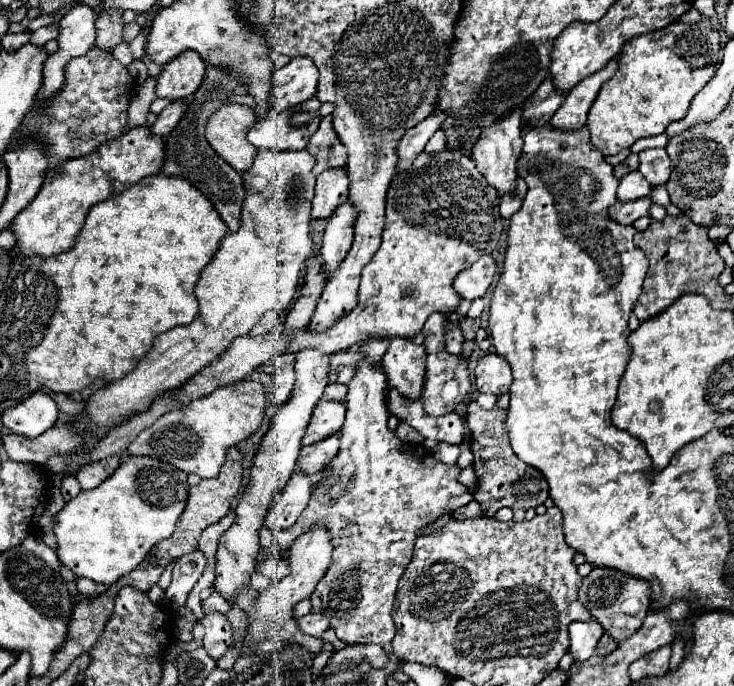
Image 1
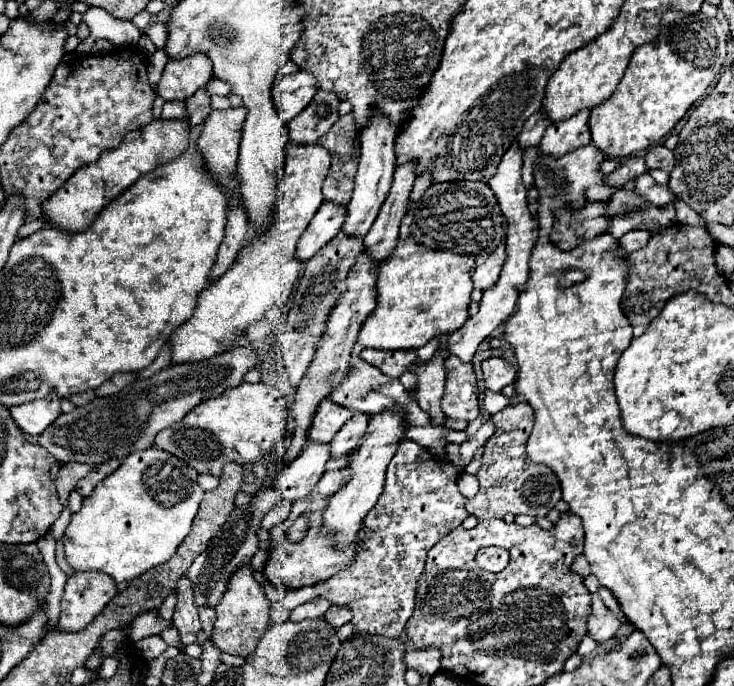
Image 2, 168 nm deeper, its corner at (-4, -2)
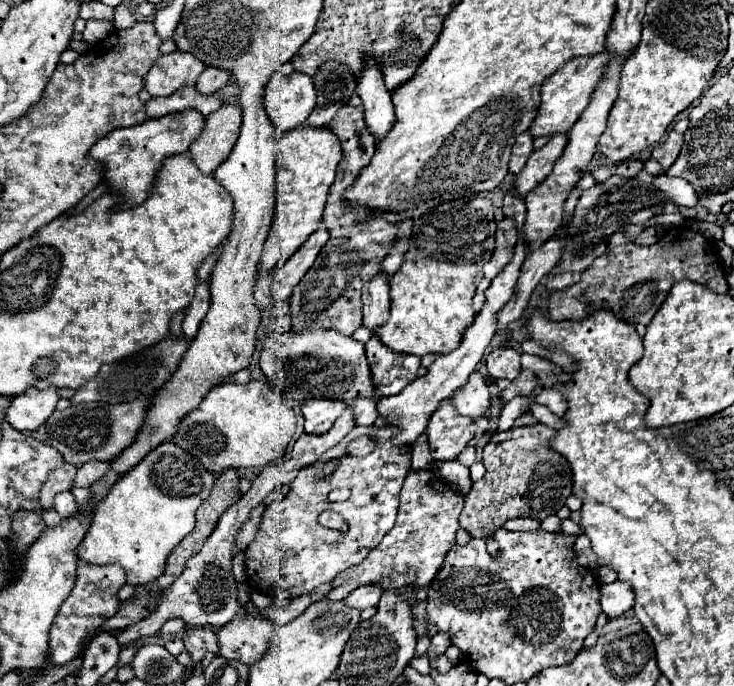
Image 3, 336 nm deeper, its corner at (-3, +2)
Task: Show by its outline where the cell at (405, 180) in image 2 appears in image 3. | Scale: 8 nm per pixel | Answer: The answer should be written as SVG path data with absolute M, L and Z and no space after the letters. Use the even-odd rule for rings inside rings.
M382 272L376 274L362 288L364 326L372 332L372 336L376 336L378 326L384 326L386 324L386 318L390 316L390 312L388 312L388 306L390 306L388 290L390 290L390 286L388 286L386 276Z

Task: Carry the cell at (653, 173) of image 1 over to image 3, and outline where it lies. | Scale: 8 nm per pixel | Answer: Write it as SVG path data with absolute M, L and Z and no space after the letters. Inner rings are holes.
M672 130L668 134L668 138L660 146L654 148L652 158L656 158L664 166L664 170L668 170L674 164L674 160L678 158L682 144L684 144L684 134L678 134L678 132Z

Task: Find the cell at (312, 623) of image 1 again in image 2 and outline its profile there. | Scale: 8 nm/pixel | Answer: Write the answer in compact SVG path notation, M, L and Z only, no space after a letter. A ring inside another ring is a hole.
M331 606L323 618L325 618L335 630L339 630L343 624L347 624L347 622L351 620L351 612L345 610L345 608L339 608L339 606Z

